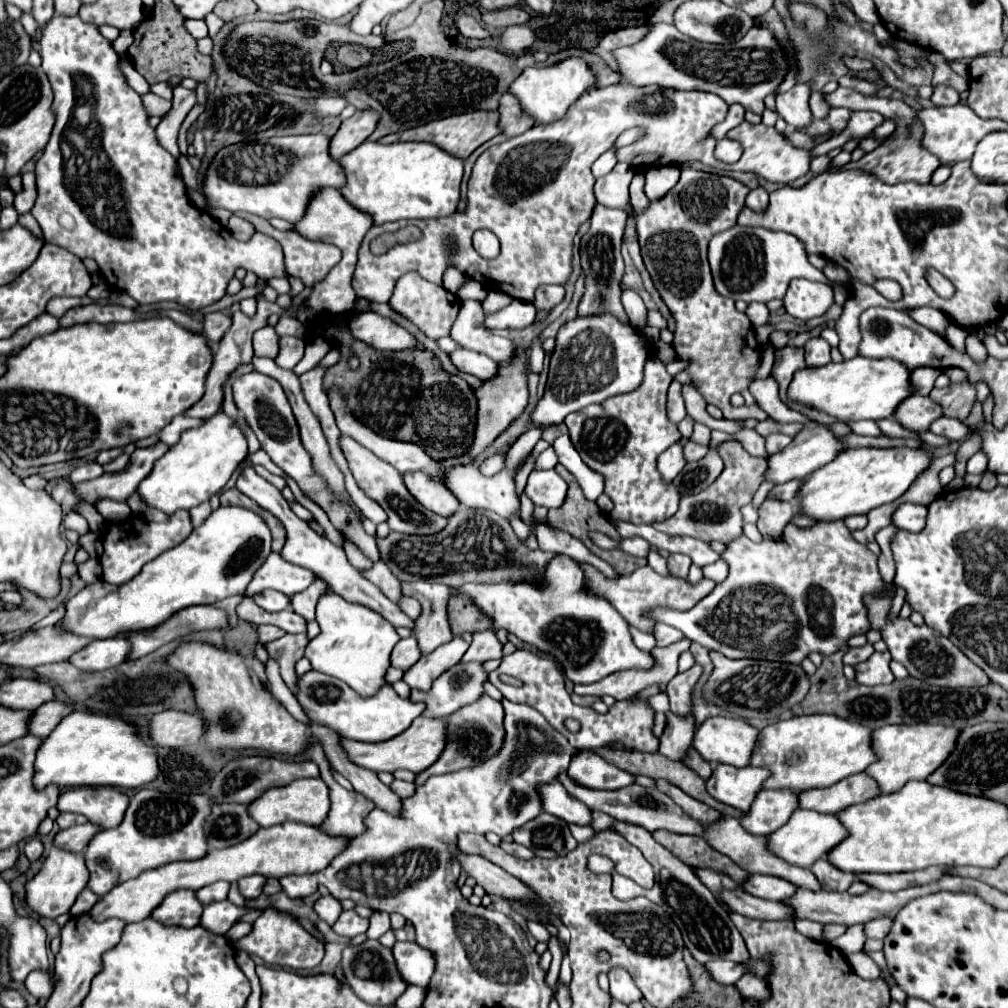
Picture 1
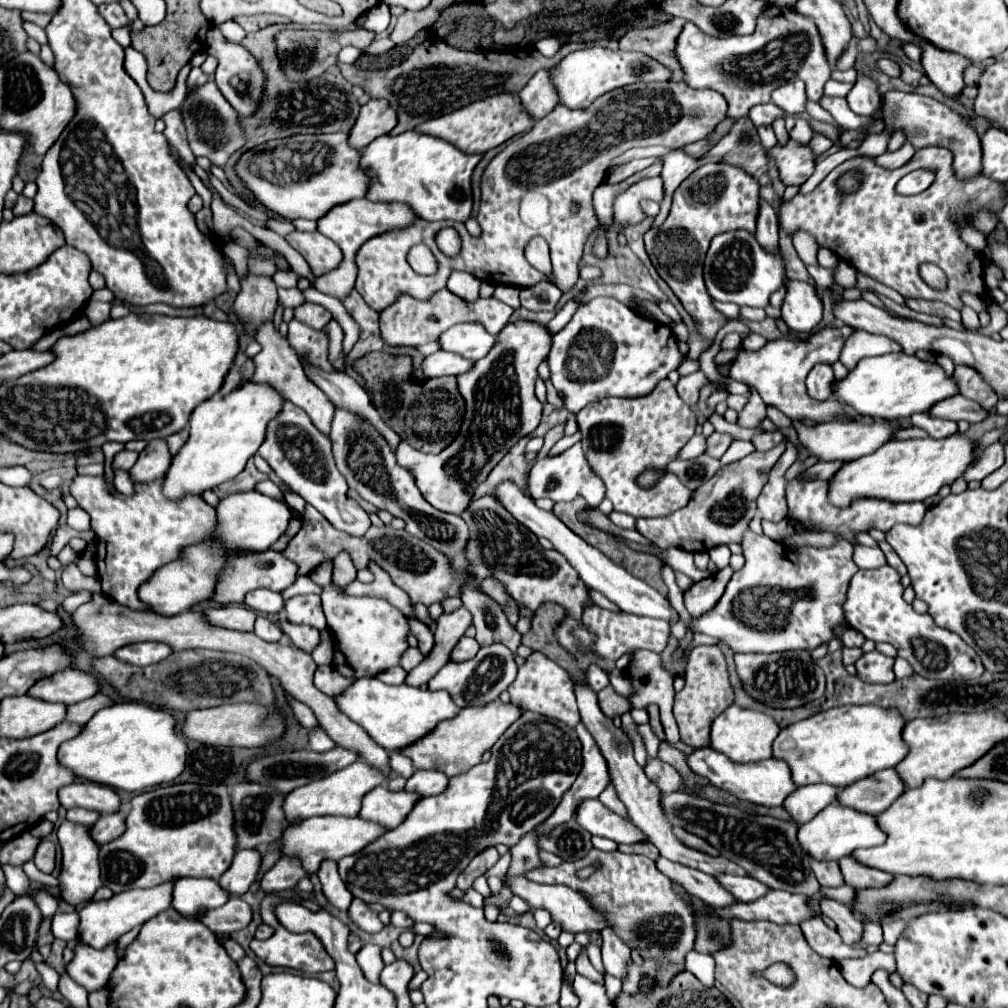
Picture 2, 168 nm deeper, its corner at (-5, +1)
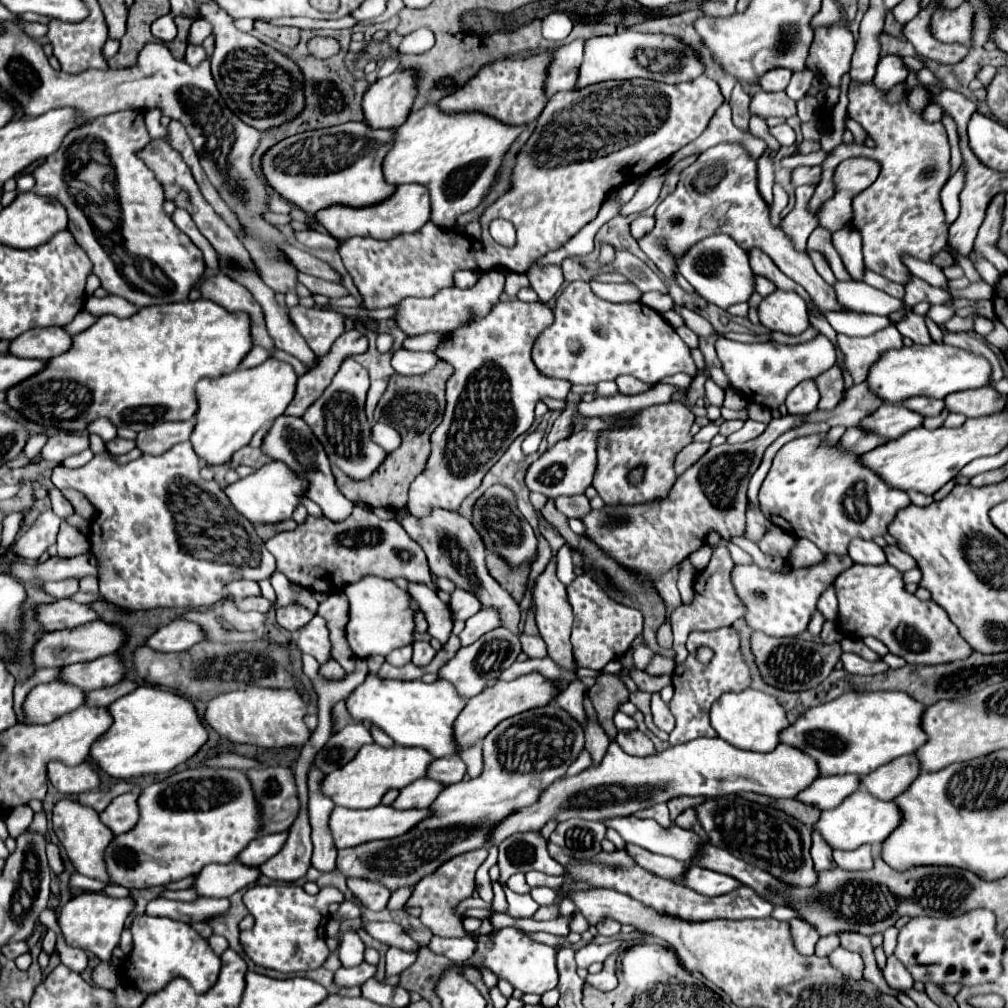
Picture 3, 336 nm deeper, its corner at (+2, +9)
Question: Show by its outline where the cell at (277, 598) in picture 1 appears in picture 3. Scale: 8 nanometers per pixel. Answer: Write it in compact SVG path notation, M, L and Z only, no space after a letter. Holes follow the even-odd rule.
M240 579L240 581L232 581L228 587L230 597L234 599L244 599L244 597L258 597L260 593L260 585L256 581L248 581L248 579Z

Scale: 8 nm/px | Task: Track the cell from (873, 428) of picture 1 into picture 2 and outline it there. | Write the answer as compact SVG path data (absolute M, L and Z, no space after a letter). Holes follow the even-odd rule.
M829 327L815 331L807 341L781 337L781 339L769 341L759 351L741 349L737 353L737 357L733 359L729 377L755 389L769 407L779 409L791 421L811 419L817 423L829 423L829 421L835 421L837 415L843 415L841 403L837 403L833 399L829 399L825 403L813 403L813 399L809 399L807 389L805 389L805 377L817 363L833 365L835 361L839 361L843 343L845 343L845 337L843 337L841 329L829 329Z

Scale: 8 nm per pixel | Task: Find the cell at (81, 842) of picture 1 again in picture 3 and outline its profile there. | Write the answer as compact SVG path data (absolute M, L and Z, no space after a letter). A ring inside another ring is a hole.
M124 793L118 795L106 811L100 813L100 821L114 833L120 835L124 831L130 831L138 821L138 807L136 807L136 793Z

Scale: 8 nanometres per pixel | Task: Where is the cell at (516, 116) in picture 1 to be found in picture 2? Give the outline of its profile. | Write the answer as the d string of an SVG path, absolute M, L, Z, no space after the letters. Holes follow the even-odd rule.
M549 69L537 71L531 77L531 81L519 91L519 95L521 95L521 101L533 119L543 119L559 103L559 95L553 87Z

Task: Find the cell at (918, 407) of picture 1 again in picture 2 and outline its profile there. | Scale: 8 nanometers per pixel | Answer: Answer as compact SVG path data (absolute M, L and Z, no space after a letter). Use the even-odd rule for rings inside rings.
M955 395L953 399L945 399L945 403L937 403L937 407L933 407L933 411L929 411L929 413L935 417L941 417L941 419L951 419L951 421L965 419L971 425L987 419L987 415L989 415L989 411L983 409L977 401L967 399L963 395Z

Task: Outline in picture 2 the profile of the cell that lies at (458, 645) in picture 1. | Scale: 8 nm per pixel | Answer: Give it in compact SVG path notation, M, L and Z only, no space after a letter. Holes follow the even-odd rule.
M461 637L461 641L457 643L457 647L453 649L451 661L467 661L471 657L475 657L479 651L479 643L475 639L469 637Z

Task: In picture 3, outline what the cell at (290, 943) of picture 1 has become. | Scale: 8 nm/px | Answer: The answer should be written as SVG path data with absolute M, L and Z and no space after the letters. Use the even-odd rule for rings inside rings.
M275 884L262 887L250 887L244 897L244 905L248 907L250 915L254 915L256 925L250 931L240 933L240 943L246 955L262 967L276 969L282 973L294 971L308 971L318 969L330 955L326 945L326 923L330 919L328 905L342 903L342 891L334 887L320 889L318 895L308 895L302 887L294 884Z

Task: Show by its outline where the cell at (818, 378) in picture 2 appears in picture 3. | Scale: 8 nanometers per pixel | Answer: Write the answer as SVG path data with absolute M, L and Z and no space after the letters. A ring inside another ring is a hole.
M808 379L808 381L798 383L790 391L790 395L786 397L786 407L788 407L788 413L806 415L806 413L812 413L818 407L818 401L820 401L818 385L816 385L814 379Z

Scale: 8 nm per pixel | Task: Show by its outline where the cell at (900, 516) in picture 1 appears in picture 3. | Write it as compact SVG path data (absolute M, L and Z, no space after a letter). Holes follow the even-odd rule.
M806 435L796 437L780 447L776 453L772 467L760 489L760 509L764 517L782 527L784 531L810 539L820 551L844 555L848 543L862 535L862 539L872 539L876 535L886 535L886 525L894 519L896 511L910 505L910 497L904 491L892 489L882 479L878 479L872 471L858 463L858 455L840 453L834 445L826 445L822 435Z

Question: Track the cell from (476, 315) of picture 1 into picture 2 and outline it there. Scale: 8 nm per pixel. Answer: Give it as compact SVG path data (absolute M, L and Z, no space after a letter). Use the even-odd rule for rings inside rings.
M461 323L447 329L437 341L441 351L451 351L465 359L477 361L491 351L495 335L489 335L479 323Z

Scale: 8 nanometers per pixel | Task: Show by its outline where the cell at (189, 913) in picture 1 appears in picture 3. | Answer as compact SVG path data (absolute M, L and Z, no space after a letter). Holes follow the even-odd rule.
M240 863L228 865L206 865L198 875L194 875L192 889L198 897L230 897L232 893L252 885L260 871L256 867L242 867Z

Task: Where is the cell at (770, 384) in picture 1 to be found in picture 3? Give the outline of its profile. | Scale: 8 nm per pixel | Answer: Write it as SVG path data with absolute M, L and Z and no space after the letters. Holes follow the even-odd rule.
M750 403L748 409L750 409L750 411L748 411L748 417L754 419L754 421L762 421L762 423L768 425L768 421L772 419L770 409L766 409L766 407L760 407L760 405L756 405L756 403Z

